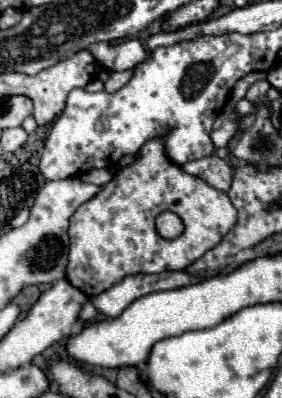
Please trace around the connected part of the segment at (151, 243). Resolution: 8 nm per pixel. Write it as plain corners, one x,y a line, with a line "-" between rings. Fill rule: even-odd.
152,138
140,148
136,162
132,162
126,168
120,168
114,174
114,178
108,184
104,184
94,198
84,202
72,214
68,228
70,254
68,254
66,278
88,298
94,298
132,274
160,274
168,270
184,270
188,264
198,260
206,250
214,248
234,224
236,224
236,208
232,206
226,192
208,186
208,182
204,182
202,178
184,174
184,170
180,170
180,166
168,158
164,138
-
164,210
178,214
186,226
184,234
180,234
174,240
164,240
154,230
154,218

